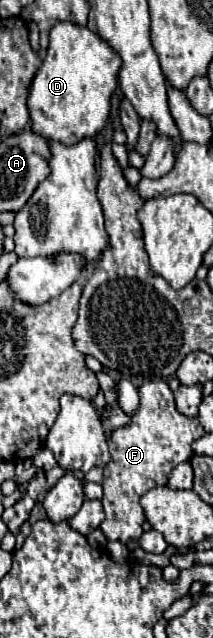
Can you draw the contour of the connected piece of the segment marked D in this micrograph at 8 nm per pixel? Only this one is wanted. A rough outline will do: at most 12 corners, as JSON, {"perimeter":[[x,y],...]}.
{"perimeter":[[55,24],[29,84],[31,130],[67,146],[109,118],[119,54]]}

